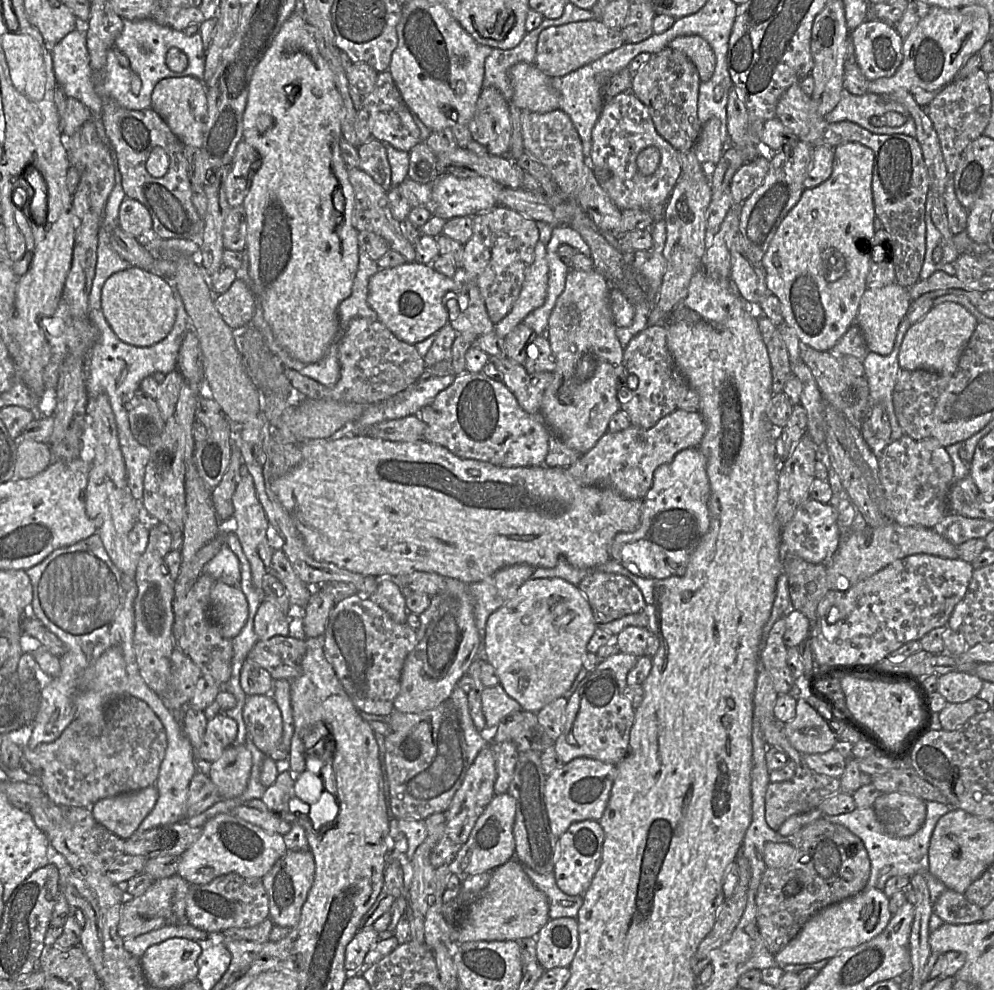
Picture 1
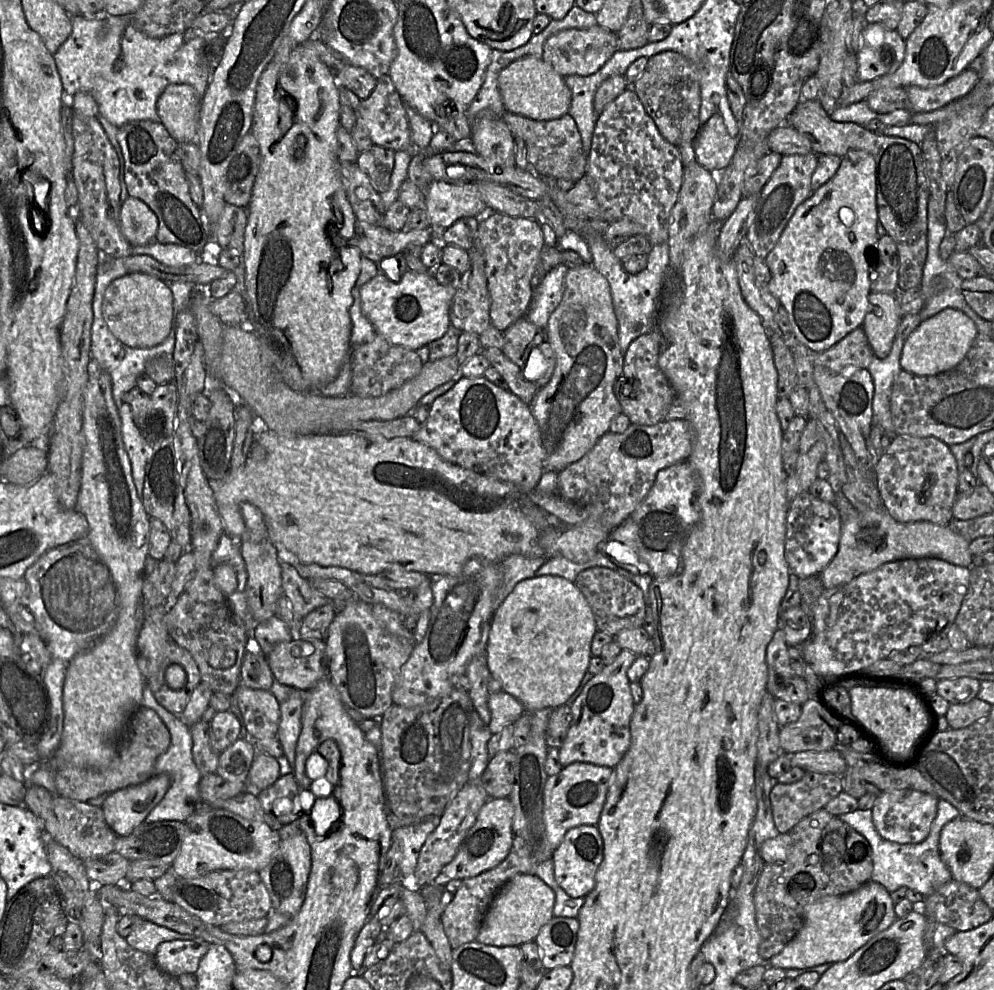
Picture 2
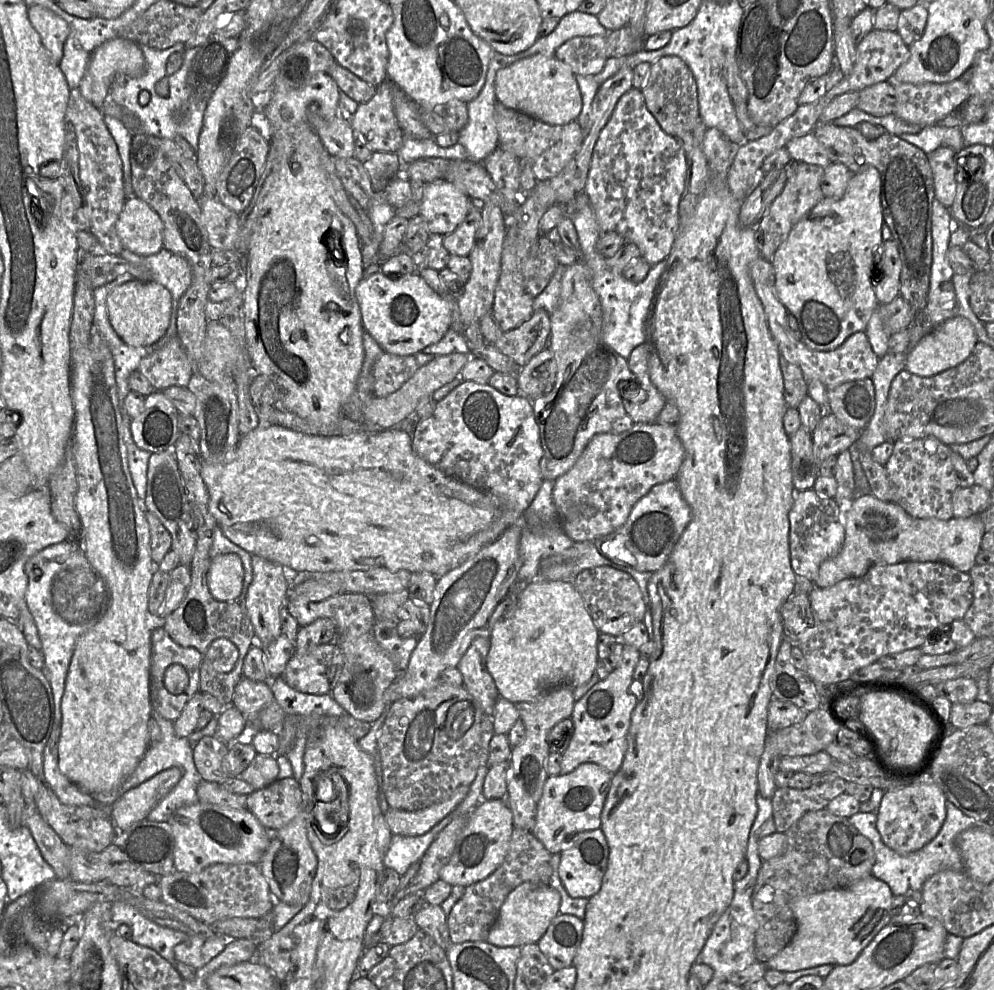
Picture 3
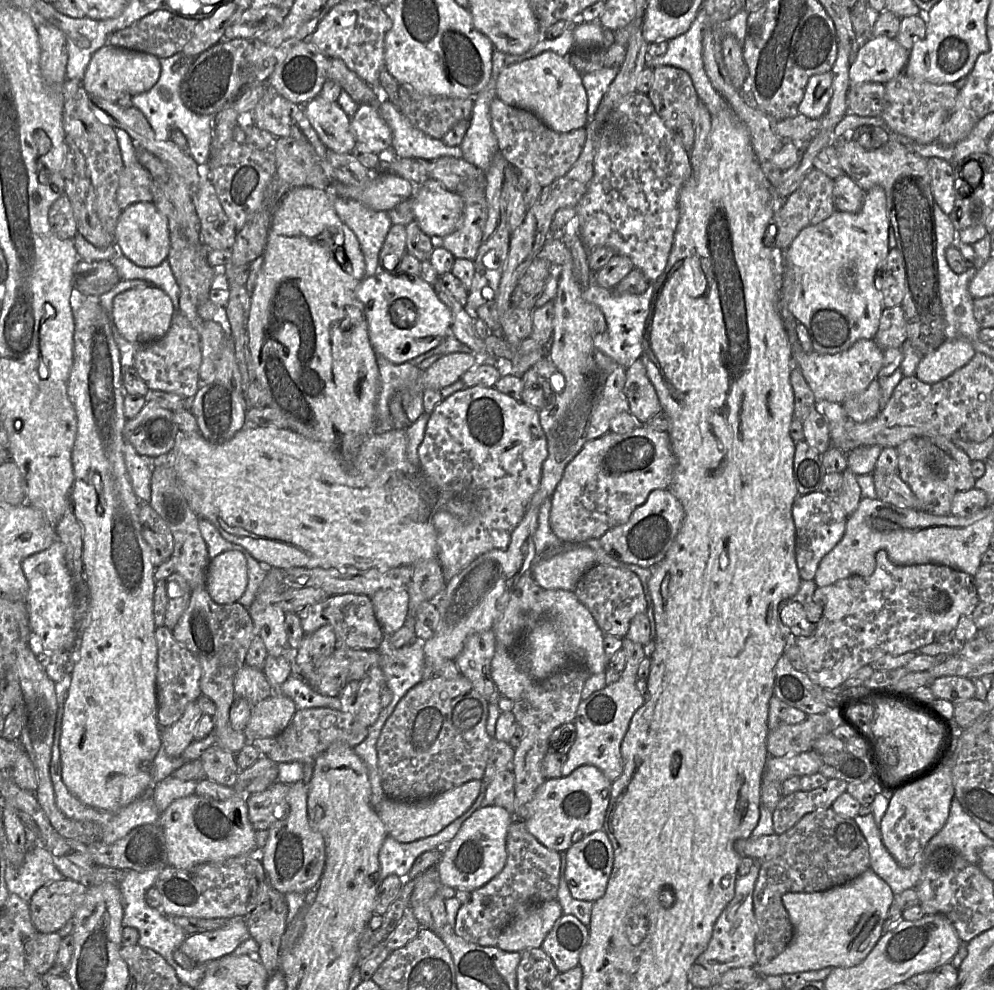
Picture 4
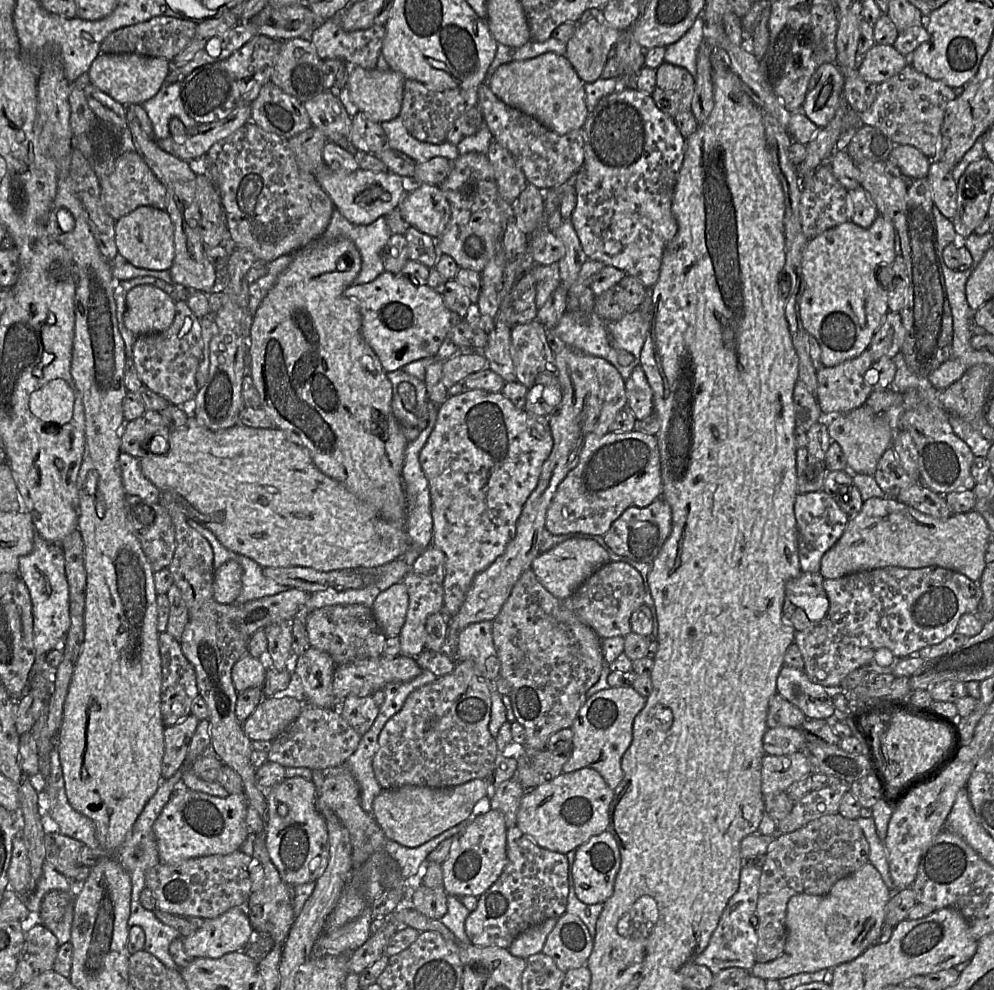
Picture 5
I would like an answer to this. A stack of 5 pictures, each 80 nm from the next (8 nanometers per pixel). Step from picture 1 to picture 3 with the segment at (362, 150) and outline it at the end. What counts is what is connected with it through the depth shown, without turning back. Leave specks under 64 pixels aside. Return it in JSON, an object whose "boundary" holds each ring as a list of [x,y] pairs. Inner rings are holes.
{"boundary":[[[374,152],[369,160],[362,163],[367,171],[375,193],[384,191],[388,183],[400,173],[402,160],[395,152]]]}

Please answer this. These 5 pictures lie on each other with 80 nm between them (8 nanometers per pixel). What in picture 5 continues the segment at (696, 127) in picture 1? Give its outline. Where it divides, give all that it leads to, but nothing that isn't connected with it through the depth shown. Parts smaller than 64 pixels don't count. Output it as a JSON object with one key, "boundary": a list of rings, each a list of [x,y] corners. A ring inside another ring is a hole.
{"boundary":[[[665,62],[655,71],[656,83],[651,97],[656,106],[672,118],[691,111],[694,77],[686,69]]]}

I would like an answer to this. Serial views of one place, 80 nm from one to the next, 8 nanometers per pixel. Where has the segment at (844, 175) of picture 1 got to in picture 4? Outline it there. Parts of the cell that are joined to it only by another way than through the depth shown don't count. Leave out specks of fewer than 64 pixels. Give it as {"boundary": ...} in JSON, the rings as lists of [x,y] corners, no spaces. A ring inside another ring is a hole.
{"boundary":[[[873,186],[866,192],[863,206],[861,210],[857,213],[849,213],[844,211],[835,211],[826,220],[812,226],[805,227],[799,234],[795,237],[789,247],[784,251],[784,260],[786,268],[792,270],[792,293],[791,299],[788,303],[788,310],[795,317],[796,322],[800,322],[807,329],[808,335],[810,337],[813,350],[819,354],[836,354],[838,352],[844,351],[851,347],[859,339],[873,339],[880,322],[881,313],[884,309],[882,304],[882,289],[877,284],[875,285],[875,277],[877,276],[880,269],[884,269],[885,261],[890,251],[889,248],[889,228],[890,222],[886,207],[886,197],[884,189],[879,186]]]}

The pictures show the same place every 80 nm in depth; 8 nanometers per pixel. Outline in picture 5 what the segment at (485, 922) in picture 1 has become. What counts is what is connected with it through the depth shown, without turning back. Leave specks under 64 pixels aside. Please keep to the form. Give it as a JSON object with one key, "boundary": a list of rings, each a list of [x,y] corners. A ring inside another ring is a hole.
{"boundary":[[[550,918],[539,925],[527,929],[517,936],[507,950],[511,955],[524,960],[531,955],[542,952],[546,938],[556,923],[557,919]]]}

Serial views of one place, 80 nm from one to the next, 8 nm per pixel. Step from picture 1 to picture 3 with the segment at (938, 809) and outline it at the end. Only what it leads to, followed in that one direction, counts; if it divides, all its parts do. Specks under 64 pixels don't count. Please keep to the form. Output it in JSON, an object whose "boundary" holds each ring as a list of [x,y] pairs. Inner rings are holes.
{"boundary":[[[947,800],[946,818],[938,834],[921,849],[901,855],[890,849],[882,841],[876,827],[877,816],[875,812],[862,813],[859,811],[849,817],[848,820],[862,835],[871,841],[875,853],[872,875],[887,883],[893,895],[904,895],[908,890],[921,891],[925,881],[940,871],[964,871],[964,863],[955,845],[955,839],[961,832],[976,827],[972,818],[966,816],[953,803]]]}

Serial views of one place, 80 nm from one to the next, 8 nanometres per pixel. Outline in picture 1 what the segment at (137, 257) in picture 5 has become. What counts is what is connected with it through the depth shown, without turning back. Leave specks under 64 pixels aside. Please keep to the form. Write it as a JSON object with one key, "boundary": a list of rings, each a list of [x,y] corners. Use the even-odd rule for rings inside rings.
{"boundary":[[[126,196],[119,208],[119,227],[129,235],[142,240],[142,237],[152,232],[152,219],[139,201]]]}

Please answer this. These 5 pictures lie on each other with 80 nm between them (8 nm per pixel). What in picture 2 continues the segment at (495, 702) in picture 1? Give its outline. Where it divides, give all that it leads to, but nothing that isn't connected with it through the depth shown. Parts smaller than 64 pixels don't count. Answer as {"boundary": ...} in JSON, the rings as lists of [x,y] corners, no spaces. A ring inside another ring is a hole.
{"boundary":[[[502,690],[490,693],[488,707],[491,713],[488,728],[492,734],[500,732],[508,725],[513,725],[526,712],[516,698]]]}

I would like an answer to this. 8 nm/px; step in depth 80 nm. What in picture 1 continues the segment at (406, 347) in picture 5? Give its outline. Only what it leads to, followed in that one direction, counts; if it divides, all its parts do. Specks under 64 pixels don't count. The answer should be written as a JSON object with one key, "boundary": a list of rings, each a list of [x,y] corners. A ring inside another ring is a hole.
{"boundary":[[[405,262],[393,268],[379,269],[369,280],[367,302],[398,339],[415,345],[436,334],[449,323],[444,296],[460,291],[460,280],[437,272],[430,264]]]}

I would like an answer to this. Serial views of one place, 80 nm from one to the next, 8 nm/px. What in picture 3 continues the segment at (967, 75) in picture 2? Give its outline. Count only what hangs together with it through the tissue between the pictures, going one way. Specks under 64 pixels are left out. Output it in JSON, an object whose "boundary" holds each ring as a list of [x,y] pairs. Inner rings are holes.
{"boundary":[[[961,79],[945,83],[905,83],[891,82],[896,91],[897,101],[893,111],[897,117],[911,124],[923,127],[936,125],[962,105],[969,97],[969,85]]]}

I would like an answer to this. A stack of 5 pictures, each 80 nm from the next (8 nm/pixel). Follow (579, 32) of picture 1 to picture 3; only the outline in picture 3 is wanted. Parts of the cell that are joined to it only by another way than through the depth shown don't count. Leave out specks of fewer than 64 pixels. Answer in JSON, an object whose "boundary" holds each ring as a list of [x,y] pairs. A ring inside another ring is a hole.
{"boundary":[[[576,36],[560,45],[553,56],[569,65],[575,75],[594,75],[603,69],[608,59],[607,38]]]}

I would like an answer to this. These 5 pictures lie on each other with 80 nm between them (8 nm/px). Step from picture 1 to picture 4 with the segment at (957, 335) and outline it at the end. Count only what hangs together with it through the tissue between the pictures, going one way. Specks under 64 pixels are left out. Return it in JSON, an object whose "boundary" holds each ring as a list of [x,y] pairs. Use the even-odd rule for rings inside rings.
{"boundary":[[[946,339],[936,350],[921,357],[915,377],[929,384],[939,382],[966,365],[974,354],[968,340]]]}

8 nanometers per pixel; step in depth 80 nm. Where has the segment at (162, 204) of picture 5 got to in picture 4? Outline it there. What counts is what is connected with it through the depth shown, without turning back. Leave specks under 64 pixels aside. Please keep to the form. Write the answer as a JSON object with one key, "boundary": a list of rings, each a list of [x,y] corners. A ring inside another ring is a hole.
{"boundary":[[[138,162],[124,166],[119,177],[119,186],[116,192],[116,202],[121,210],[138,202],[152,202],[150,190],[152,177]]]}

